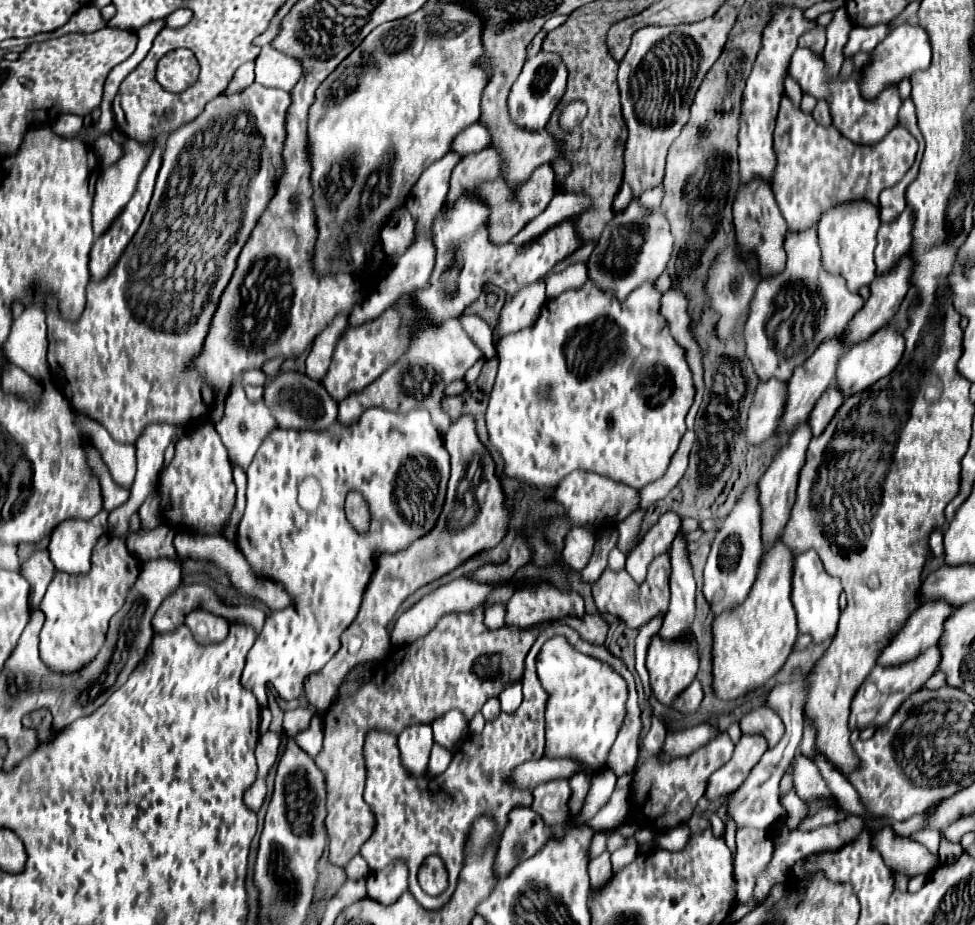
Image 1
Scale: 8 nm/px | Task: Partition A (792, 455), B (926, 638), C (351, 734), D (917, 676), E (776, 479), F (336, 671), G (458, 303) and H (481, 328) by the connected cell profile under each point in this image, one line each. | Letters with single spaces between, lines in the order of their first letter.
A E
B
C
D
F
G
H

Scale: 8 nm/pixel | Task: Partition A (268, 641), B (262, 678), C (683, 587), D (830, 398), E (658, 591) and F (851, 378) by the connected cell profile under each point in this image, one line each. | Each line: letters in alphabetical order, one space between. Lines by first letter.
A B
C
D
E
F

